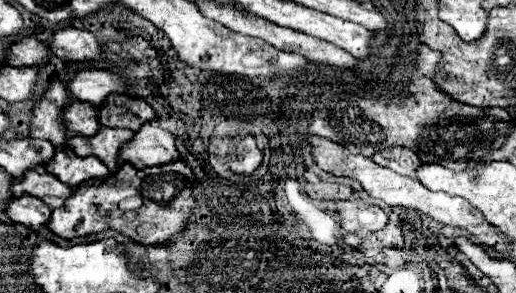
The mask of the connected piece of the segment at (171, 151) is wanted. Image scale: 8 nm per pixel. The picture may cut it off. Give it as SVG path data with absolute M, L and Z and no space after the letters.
M144 124L134 138L122 146L120 160L130 162L136 168L162 166L180 160L176 150L176 136L158 124Z

